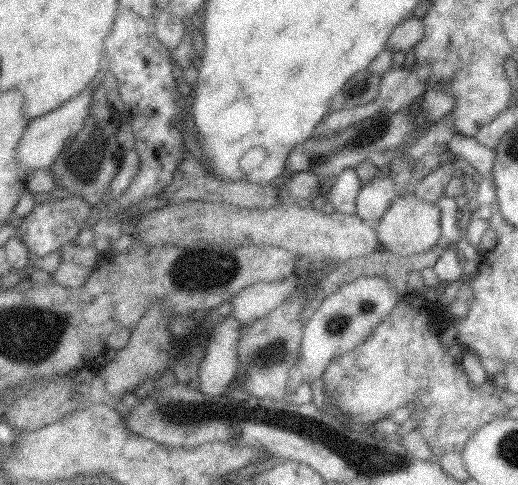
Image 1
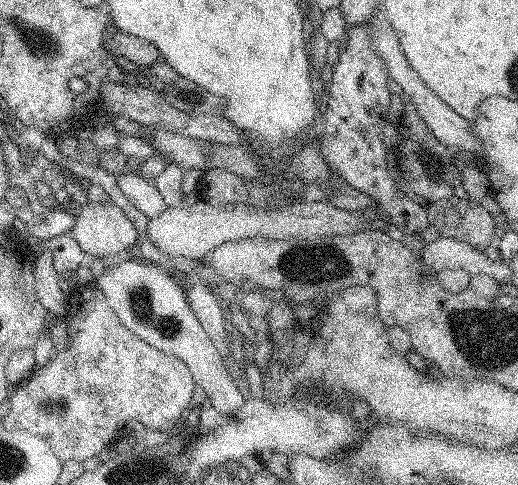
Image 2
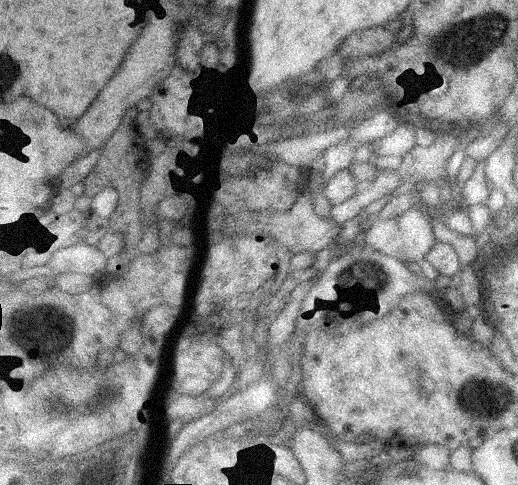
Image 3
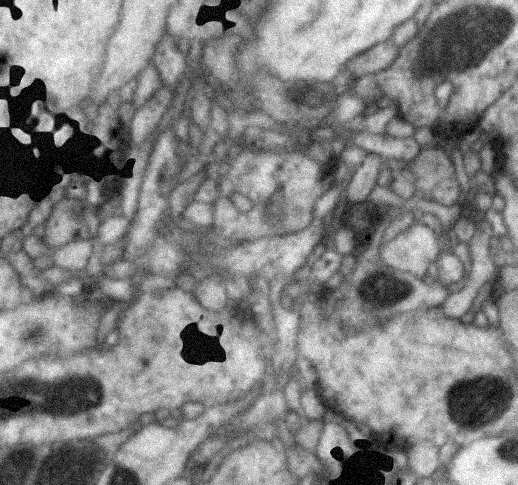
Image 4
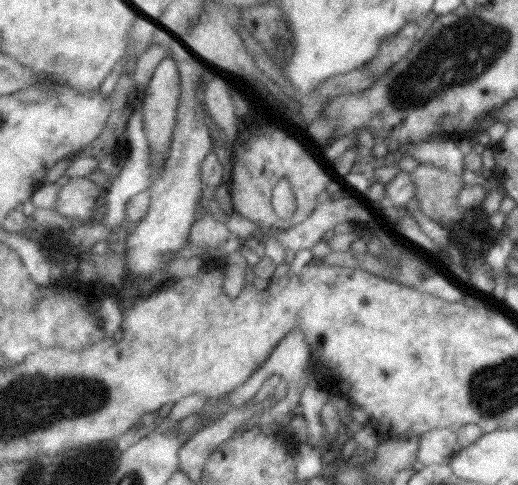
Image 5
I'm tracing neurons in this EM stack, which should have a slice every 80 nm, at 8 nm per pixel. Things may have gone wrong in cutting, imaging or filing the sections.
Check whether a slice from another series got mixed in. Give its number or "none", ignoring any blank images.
none

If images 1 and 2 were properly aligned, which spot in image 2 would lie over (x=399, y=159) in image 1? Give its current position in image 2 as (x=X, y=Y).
(x=121, y=156)

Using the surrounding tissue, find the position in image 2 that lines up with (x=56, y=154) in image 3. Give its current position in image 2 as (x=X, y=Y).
(x=475, y=141)

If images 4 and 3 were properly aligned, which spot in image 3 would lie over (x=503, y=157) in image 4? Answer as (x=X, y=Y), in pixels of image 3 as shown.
(x=503, y=151)

